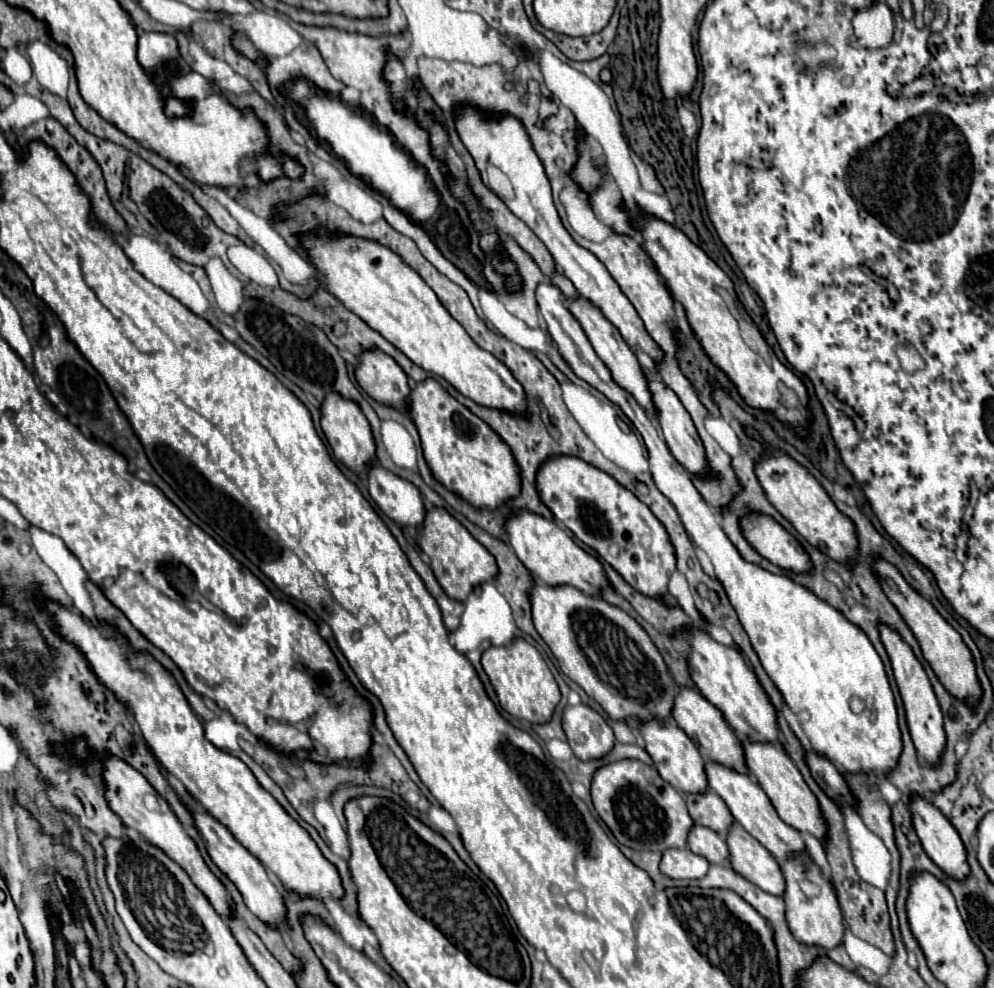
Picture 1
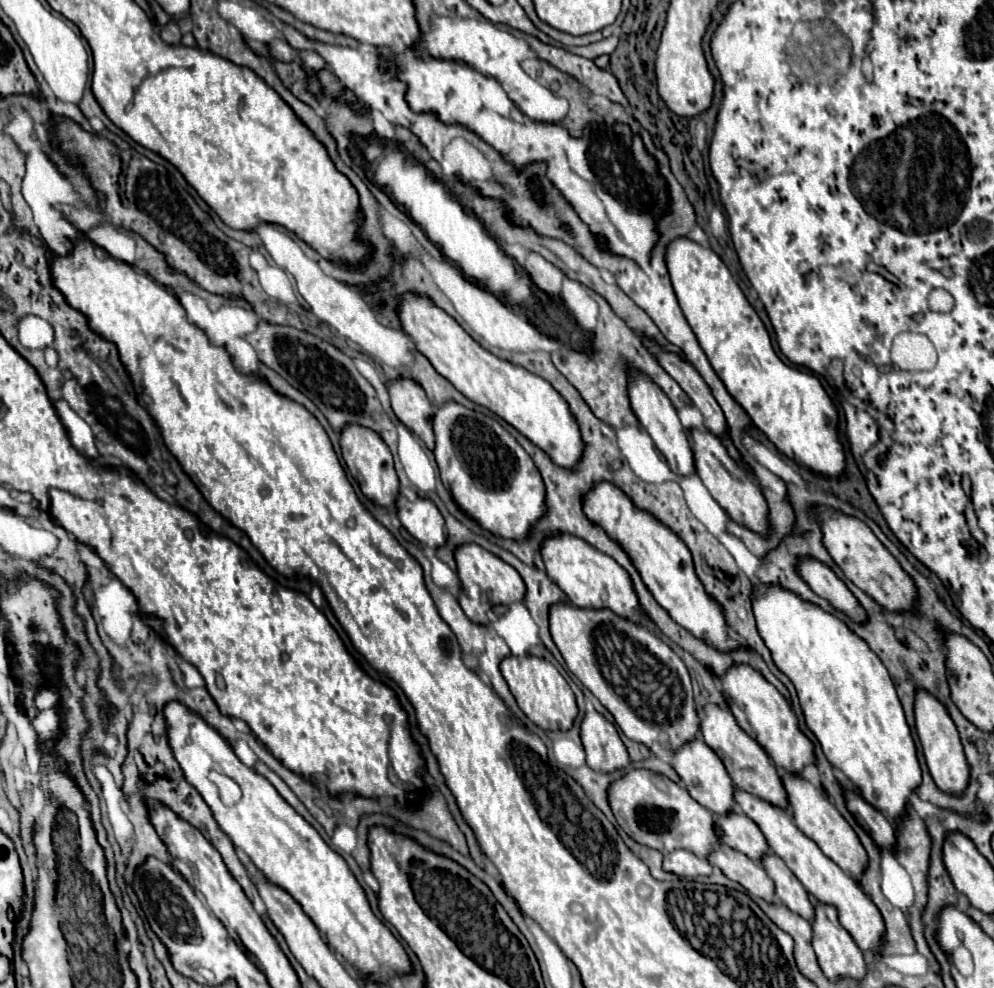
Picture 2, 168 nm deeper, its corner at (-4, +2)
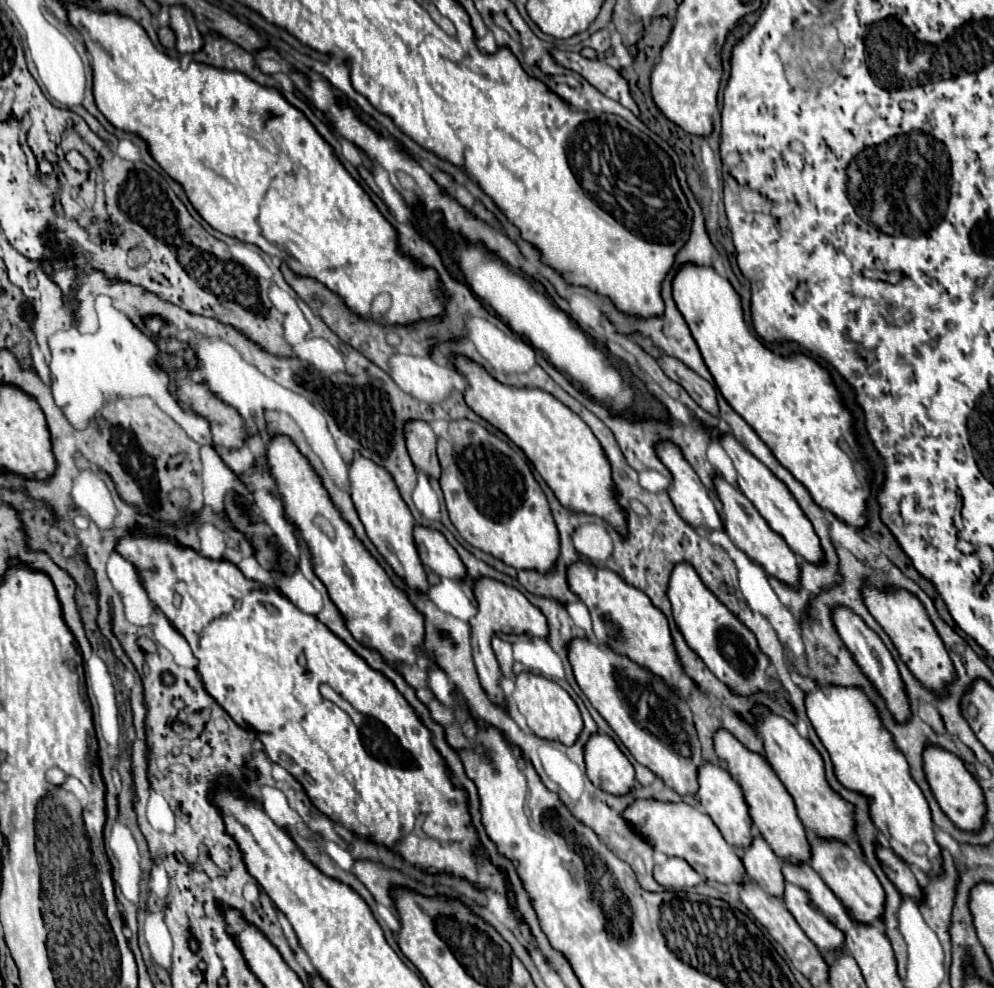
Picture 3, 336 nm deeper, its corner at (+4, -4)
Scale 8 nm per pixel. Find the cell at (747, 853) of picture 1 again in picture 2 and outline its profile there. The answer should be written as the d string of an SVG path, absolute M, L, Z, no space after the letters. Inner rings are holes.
M768 852L760 860L760 864L764 866L770 880L774 882L778 900L782 900L792 912L804 916L806 920L812 920L814 908L812 908L810 896L808 896L806 888L800 884L800 880L790 872L790 868L774 852Z

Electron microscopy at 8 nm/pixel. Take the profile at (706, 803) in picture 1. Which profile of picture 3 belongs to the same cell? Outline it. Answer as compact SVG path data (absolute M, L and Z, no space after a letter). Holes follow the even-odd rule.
M756 836L752 846L746 848L742 854L744 868L748 876L768 894L782 898L784 896L784 876L780 870L780 858L772 852L762 836Z

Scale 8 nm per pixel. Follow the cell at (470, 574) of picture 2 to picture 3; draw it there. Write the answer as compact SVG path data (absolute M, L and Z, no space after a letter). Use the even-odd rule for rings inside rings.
M490 578L478 580L476 588L474 588L474 594L476 594L476 600L478 600L478 614L470 622L470 626L472 626L474 664L476 664L476 672L478 672L478 678L480 678L480 686L484 688L484 692L488 694L492 704L508 710L508 702L504 698L504 690L502 690L502 684L500 684L502 682L500 680L500 670L498 670L498 664L494 660L490 638L496 632L506 632L506 634L528 634L528 636L546 640L548 638L548 622L546 622L544 614L534 604L530 604L528 598L522 592L518 592L516 588L506 586L502 582L496 582L496 580L490 580Z

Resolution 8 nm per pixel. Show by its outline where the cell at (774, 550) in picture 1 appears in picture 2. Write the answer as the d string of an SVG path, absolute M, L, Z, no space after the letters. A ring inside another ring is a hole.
M802 556L798 564L798 572L802 580L822 598L826 598L834 608L846 612L852 620L864 622L866 612L856 602L852 592L844 586L844 582L820 560L812 560L812 556Z

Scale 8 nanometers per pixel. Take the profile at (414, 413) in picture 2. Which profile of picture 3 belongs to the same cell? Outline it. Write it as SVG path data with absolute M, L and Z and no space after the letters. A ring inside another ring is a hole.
M412 420L406 424L406 444L414 466L436 480L440 480L440 462L436 456L436 436L428 422Z

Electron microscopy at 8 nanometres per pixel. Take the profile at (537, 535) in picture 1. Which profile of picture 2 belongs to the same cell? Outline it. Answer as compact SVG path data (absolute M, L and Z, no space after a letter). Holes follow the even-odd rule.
M546 536L540 542L540 556L552 582L568 596L572 604L580 608L610 608L624 618L630 618L640 624L644 622L644 616L636 614L640 604L632 588L630 576L608 554L596 550L578 536Z

